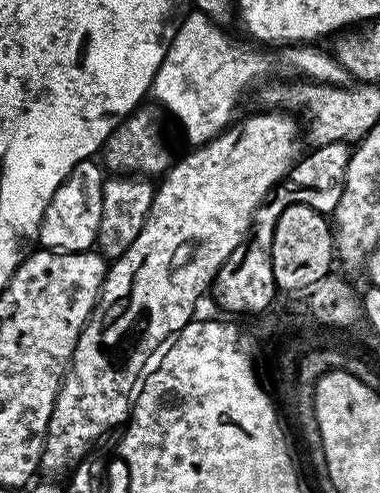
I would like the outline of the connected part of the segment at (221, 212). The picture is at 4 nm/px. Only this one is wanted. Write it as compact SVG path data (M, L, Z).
M290 112L270 113L274 114L254 114L251 118L244 119L243 122L235 121L233 124L228 125L221 134L211 139L210 142L206 142L199 145L197 148L191 149L191 154L184 155L179 162L177 159L177 161L171 165L170 169L167 170L165 174L161 175L160 181L157 183L154 191L152 208L144 220L144 228L140 228L140 236L136 236L136 241L132 243L132 248L128 248L128 252L124 252L124 256L113 259L113 261L109 263L106 279L102 285L102 292L98 295L98 303L94 305L94 311L90 313L90 318L86 322L86 327L82 329L78 337L78 343L74 349L73 356L70 358L70 365L67 369L66 376L62 379L62 386L58 390L58 399L55 400L54 407L52 408L52 416L48 420L46 439L44 440L44 448L42 449L42 464L40 467L43 475L69 475L74 467L79 465L79 463L89 455L86 453L89 452L90 445L92 445L97 438L104 437L113 426L119 425L118 427L121 427L123 423L129 419L132 409L132 395L135 393L140 379L147 373L152 359L195 317L194 309L197 308L198 301L202 298L202 293L204 293L205 290L207 293L207 291L213 287L216 272L224 264L224 260L228 260L228 256L232 256L232 252L246 239L246 233L250 227L250 222L254 219L256 208L262 203L266 193L270 191L276 183L282 181L282 179L289 174L295 162L298 161L300 151L298 151L298 122L293 118L295 115Z

